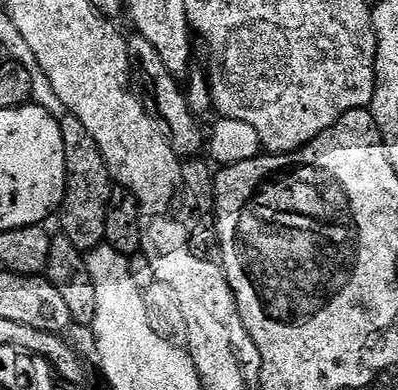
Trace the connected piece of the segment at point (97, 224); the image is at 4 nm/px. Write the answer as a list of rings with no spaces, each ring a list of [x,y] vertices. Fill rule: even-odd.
[[[69,113],[60,120],[60,124],[69,179],[65,183],[65,198],[59,216],[65,226],[62,228],[66,237],[75,244],[78,251],[88,253],[106,242],[107,205],[111,201],[115,180],[99,145],[80,120]]]

